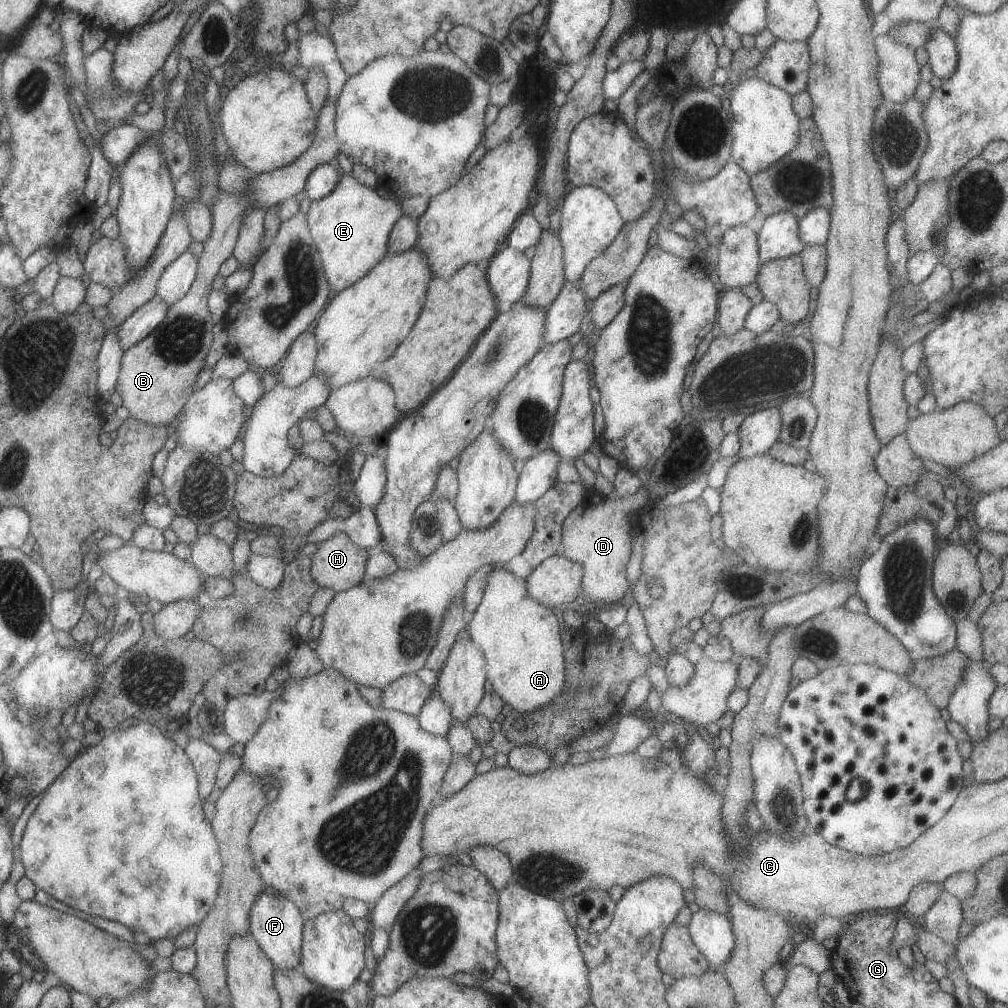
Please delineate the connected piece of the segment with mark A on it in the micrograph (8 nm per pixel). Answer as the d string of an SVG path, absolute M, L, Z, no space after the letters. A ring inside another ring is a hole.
M494 564L494 570L486 578L486 588L480 606L466 625L470 639L482 650L486 660L487 680L506 705L520 714L534 712L552 702L562 690L565 682L565 656L562 631L558 617L552 609L536 602L528 594L527 578L518 578L505 565Z

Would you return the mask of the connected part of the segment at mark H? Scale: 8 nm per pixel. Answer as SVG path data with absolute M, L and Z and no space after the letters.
M338 532L316 546L318 548L312 554L311 575L320 587L339 593L364 580L368 552L358 548L344 532Z

